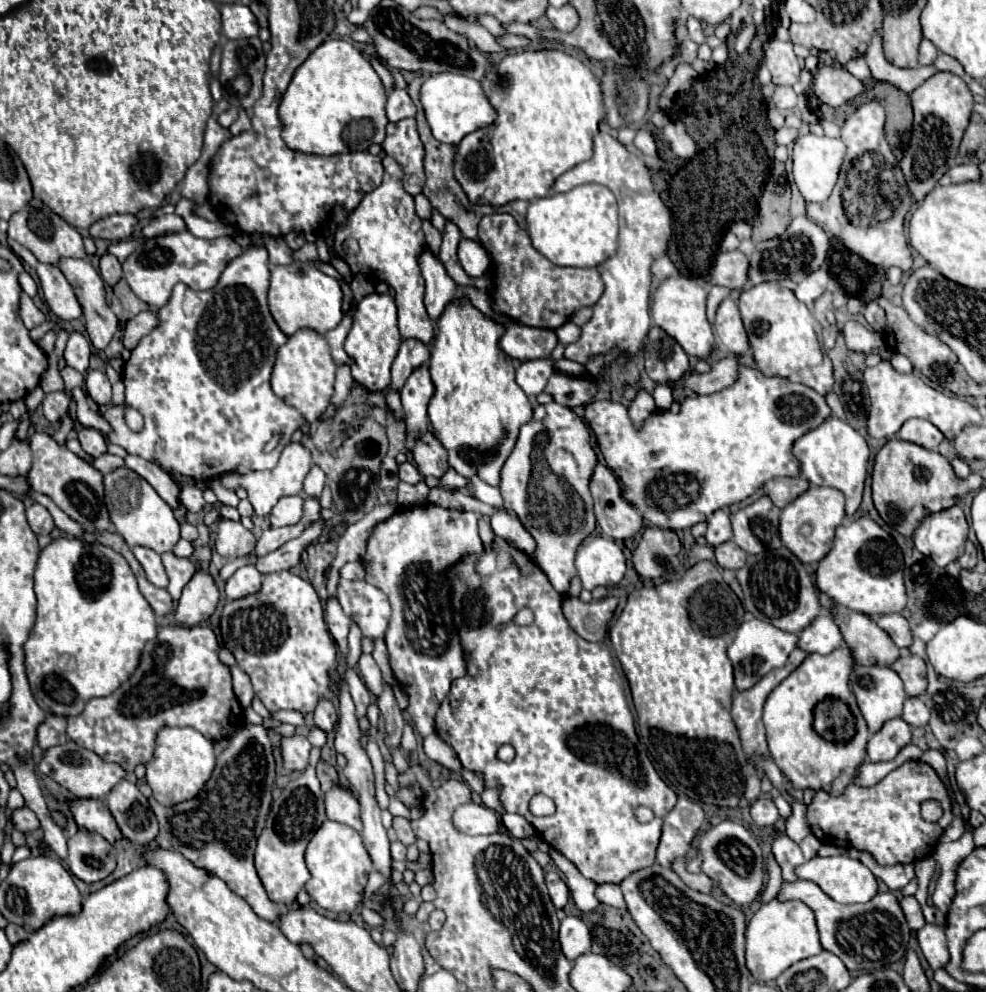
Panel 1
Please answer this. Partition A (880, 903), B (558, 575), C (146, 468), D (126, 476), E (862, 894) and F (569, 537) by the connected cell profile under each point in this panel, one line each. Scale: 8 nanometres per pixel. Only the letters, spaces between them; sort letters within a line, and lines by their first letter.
A
B F
C
D
E

